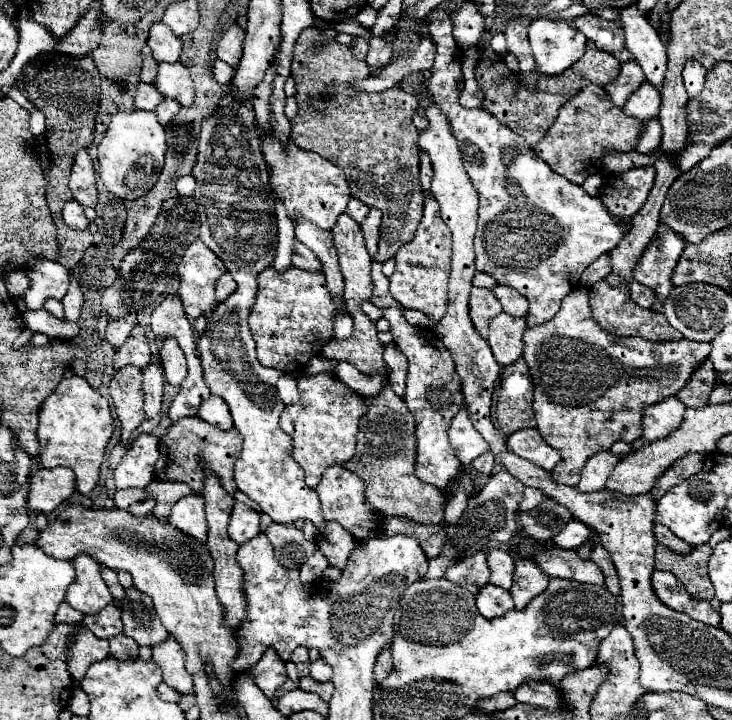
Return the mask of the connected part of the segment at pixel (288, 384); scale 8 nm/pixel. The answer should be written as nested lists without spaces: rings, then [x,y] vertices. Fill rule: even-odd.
[[[280,377],[278,383],[276,383],[276,389],[278,389],[280,399],[282,399],[286,405],[296,403],[296,399],[298,399],[298,383],[296,383],[296,379]]]

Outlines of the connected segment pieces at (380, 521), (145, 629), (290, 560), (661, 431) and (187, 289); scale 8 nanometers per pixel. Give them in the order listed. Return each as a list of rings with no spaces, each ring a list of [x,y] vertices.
[[[342,465],[328,467],[328,471],[324,471],[322,481],[316,487],[316,493],[320,495],[320,501],[322,501],[324,519],[344,525],[348,531],[352,531],[356,543],[366,543],[384,533],[382,527],[384,527],[386,517],[380,511],[376,511],[376,507],[372,503],[368,503],[368,499],[364,495],[364,481],[350,469],[342,467]]]
[[[136,587],[126,589],[126,597],[120,601],[120,609],[124,635],[132,637],[140,647],[156,647],[168,639],[168,631],[160,623],[152,599]]]
[[[272,523],[266,529],[266,537],[274,547],[278,563],[286,569],[300,569],[300,565],[316,551],[314,541],[304,539],[304,533],[296,529],[292,523],[288,525]]]
[[[668,397],[660,403],[650,405],[642,417],[642,437],[644,445],[668,437],[682,423],[686,405],[678,397]]]
[[[194,241],[178,263],[180,289],[186,317],[194,323],[200,315],[216,309],[216,279],[226,273],[226,265],[204,243]]]

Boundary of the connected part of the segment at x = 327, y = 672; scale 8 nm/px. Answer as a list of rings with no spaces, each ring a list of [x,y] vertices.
[[[316,659],[314,663],[310,663],[310,675],[316,681],[330,681],[332,679],[332,667],[324,659]]]

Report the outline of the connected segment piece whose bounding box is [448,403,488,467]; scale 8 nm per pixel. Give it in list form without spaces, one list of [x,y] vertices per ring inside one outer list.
[[[466,403],[454,415],[450,431],[448,431],[448,439],[450,439],[452,449],[456,451],[456,457],[460,459],[460,463],[464,467],[470,465],[478,455],[482,455],[482,451],[488,451],[486,439],[474,429],[474,425],[470,421]]]

